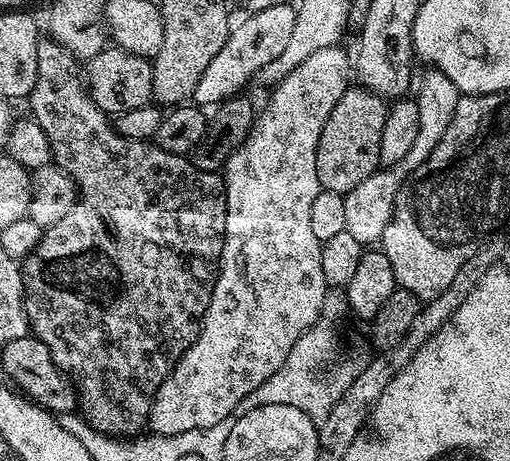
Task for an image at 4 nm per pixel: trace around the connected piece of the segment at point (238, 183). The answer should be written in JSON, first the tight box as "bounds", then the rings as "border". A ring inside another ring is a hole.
{"bounds":[149,46,349,436],"border":[[[336,46],[325,50],[317,50],[313,54],[309,54],[309,58],[305,58],[305,62],[301,62],[301,66],[297,66],[285,79],[278,81],[274,85],[273,91],[275,93],[272,94],[271,101],[264,108],[262,105],[255,125],[253,125],[251,133],[247,136],[247,141],[227,159],[227,167],[225,169],[227,217],[225,218],[225,230],[223,231],[223,259],[219,261],[219,271],[215,278],[215,289],[211,291],[211,301],[203,319],[203,329],[199,331],[199,336],[193,342],[190,350],[184,352],[182,358],[175,363],[175,367],[171,369],[170,376],[159,387],[155,400],[151,403],[149,428],[154,435],[172,436],[173,434],[185,434],[185,430],[217,426],[217,422],[221,422],[226,416],[232,415],[235,407],[241,402],[241,398],[245,398],[250,392],[257,390],[257,386],[261,386],[261,382],[268,380],[283,365],[289,350],[293,350],[297,338],[301,338],[301,334],[305,334],[315,325],[316,320],[319,318],[319,313],[323,310],[323,300],[327,296],[329,285],[325,282],[325,274],[321,274],[321,262],[319,261],[319,245],[321,241],[315,237],[312,228],[309,227],[309,209],[313,206],[313,198],[317,198],[317,194],[321,191],[319,179],[317,178],[317,142],[321,138],[321,130],[325,126],[325,118],[329,118],[329,114],[333,114],[333,106],[337,106],[341,94],[345,94],[349,87],[349,81],[347,81],[349,56],[347,60],[346,54],[341,49],[342,47]]]}

